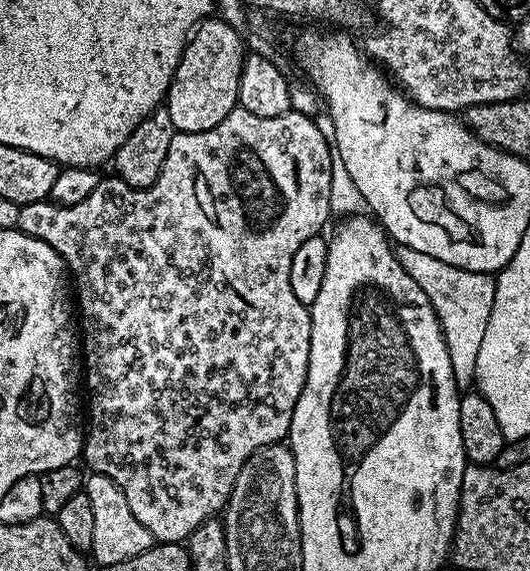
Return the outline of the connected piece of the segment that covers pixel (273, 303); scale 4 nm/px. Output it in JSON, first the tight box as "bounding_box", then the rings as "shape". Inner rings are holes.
{"bounding_box":[17,106,332,543],"shape":[[[237,106],[212,129],[200,133],[175,133],[172,145],[168,145],[168,157],[164,157],[160,177],[156,177],[151,187],[130,187],[117,177],[102,177],[96,189],[92,189],[91,195],[80,201],[80,205],[62,207],[58,203],[43,201],[24,203],[18,208],[17,230],[52,245],[66,262],[76,288],[84,391],[88,396],[88,422],[84,427],[81,458],[86,459],[93,474],[108,477],[115,483],[120,493],[124,493],[128,509],[136,513],[136,521],[140,521],[140,525],[144,525],[159,543],[189,540],[200,524],[215,518],[225,508],[238,476],[237,470],[249,455],[261,447],[281,443],[289,436],[294,406],[304,389],[310,352],[310,309],[296,301],[296,293],[292,293],[292,257],[296,257],[296,249],[300,249],[304,241],[319,234],[323,230],[321,227],[332,219],[330,149],[331,144],[324,141],[309,114],[301,115],[297,109],[291,109],[280,117],[256,117],[256,113],[248,113]]]}

